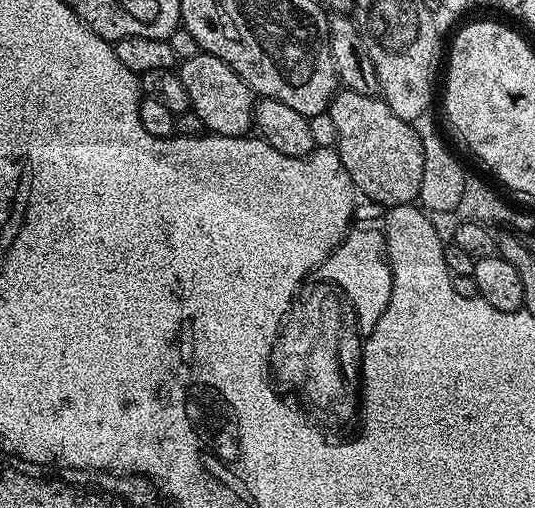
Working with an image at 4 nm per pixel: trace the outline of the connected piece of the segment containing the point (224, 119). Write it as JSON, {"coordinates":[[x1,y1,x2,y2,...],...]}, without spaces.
{"coordinates":[[201,51,193,59,179,61,177,72,189,95,190,112,198,115,208,134,241,137,252,132,257,97,229,63]]}

